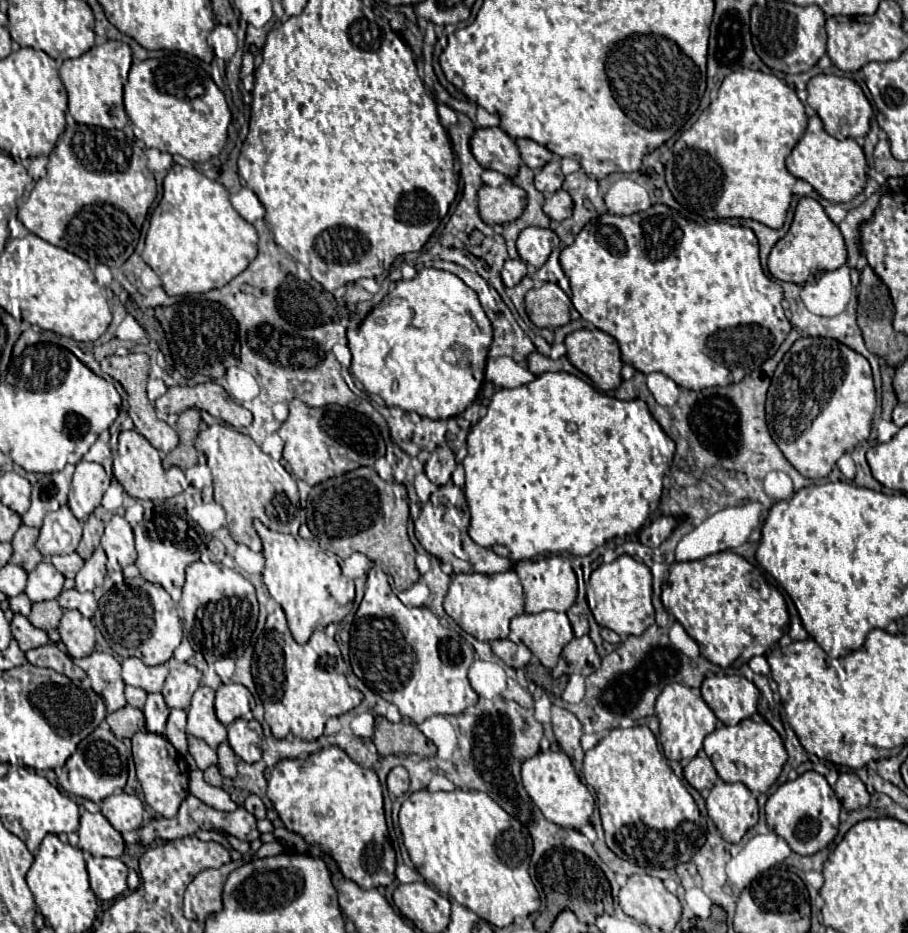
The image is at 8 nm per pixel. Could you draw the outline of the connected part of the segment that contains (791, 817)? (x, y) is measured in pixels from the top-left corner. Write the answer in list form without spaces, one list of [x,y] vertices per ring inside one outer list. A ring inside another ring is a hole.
[[[807,771],[795,781],[781,785],[765,805],[769,829],[777,831],[777,835],[781,835],[799,855],[815,855],[835,839],[839,829],[839,811],[841,803],[835,797],[833,789],[825,781],[825,777],[815,771]]]

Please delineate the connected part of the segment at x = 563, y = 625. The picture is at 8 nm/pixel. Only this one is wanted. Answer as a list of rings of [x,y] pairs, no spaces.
[[[541,611],[541,613],[523,613],[511,619],[511,633],[509,639],[515,643],[517,637],[523,641],[523,645],[527,645],[531,649],[531,653],[547,667],[553,669],[557,665],[557,659],[563,651],[563,647],[573,639],[573,629],[571,623],[567,619],[565,613],[557,613],[557,611]]]

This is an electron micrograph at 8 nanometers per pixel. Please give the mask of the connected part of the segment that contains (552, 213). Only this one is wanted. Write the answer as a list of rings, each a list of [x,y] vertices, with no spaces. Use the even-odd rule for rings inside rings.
[[[559,189],[553,195],[547,195],[547,199],[543,203],[543,211],[553,221],[565,221],[573,213],[573,199],[567,191]]]

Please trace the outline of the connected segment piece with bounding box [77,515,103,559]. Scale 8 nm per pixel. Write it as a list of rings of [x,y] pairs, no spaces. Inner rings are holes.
[[[89,515],[87,523],[85,523],[85,529],[83,529],[83,539],[77,547],[77,553],[83,557],[83,559],[89,559],[89,555],[95,551],[95,547],[99,545],[99,537],[103,535],[103,521],[99,521],[97,517]]]

